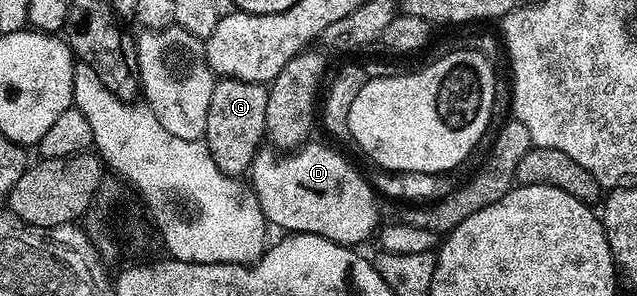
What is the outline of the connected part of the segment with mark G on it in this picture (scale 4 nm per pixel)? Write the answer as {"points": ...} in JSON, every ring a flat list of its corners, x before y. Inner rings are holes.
{"points":[[233,77,217,80,214,95,210,95,210,111,206,114,206,131,202,140,214,163,218,163,226,175,239,178,251,170,252,161,266,137,267,102,268,90,261,82,239,81]]}

